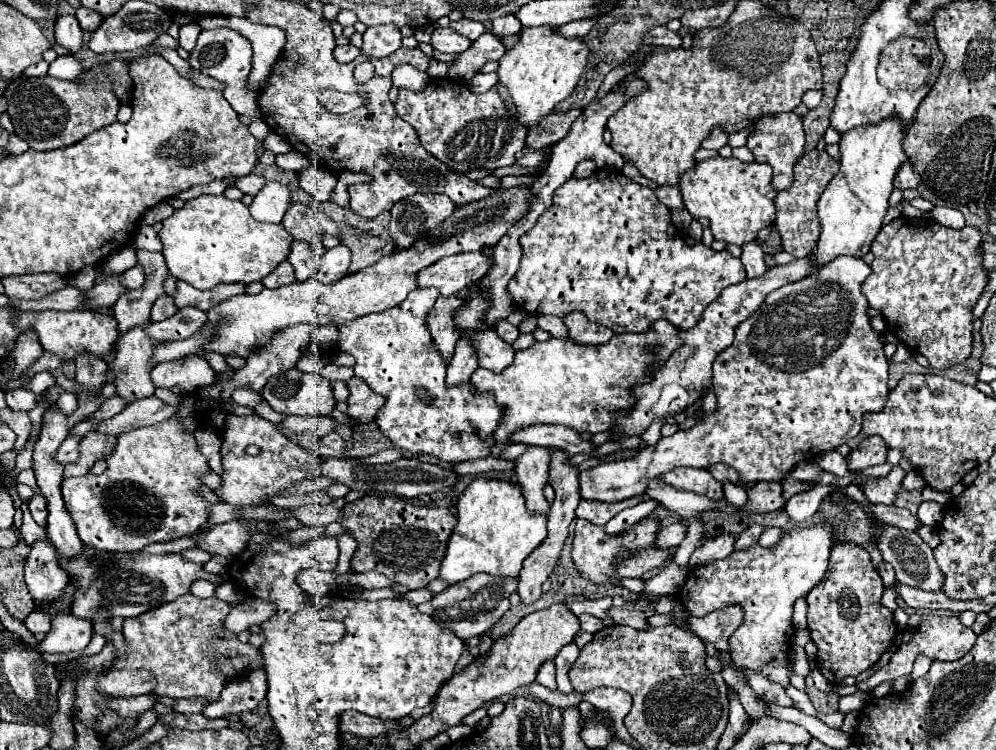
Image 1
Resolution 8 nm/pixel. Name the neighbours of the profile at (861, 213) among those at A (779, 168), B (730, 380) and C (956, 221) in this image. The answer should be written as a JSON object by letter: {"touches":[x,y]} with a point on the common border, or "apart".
{"A":"apart","B":{"touches":[837,257]},"C":"apart"}

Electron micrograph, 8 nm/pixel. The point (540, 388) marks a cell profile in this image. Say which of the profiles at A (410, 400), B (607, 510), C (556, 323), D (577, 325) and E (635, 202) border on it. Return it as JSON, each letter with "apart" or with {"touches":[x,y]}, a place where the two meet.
{"A":{"touches":[496,403]},"B":"apart","C":{"touches":[558,336]},"D":{"touches":[588,344]},"E":{"touches":[650,326]}}

